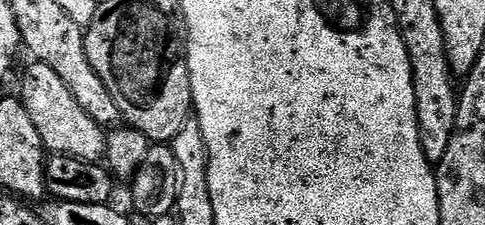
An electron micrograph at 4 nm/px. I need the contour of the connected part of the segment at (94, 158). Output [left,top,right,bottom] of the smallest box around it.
[21,62,107,164]

